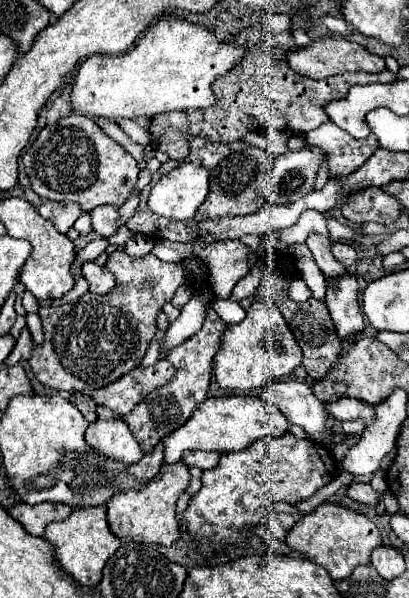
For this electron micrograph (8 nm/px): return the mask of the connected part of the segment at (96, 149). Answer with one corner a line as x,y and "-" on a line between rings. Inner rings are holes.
69,114
65,118
59,118
55,124
45,126
39,132
37,140
33,142
33,146
25,152
23,164
25,164
27,176
31,178
33,190
41,198
57,200
57,202
71,200
71,202
77,202
83,212
89,212
101,204
111,204
115,208
123,206
127,202
131,188
135,186
137,174
139,174
139,166
137,166
135,158
121,144
117,144
113,138
109,138
95,122
91,122
85,116
77,116
77,114

